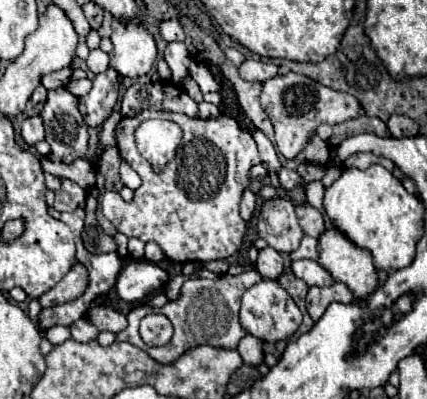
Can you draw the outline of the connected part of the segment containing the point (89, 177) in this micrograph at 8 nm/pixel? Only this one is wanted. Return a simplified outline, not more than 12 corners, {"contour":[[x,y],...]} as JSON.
{"contour":[[43,156],[45,172],[69,178],[85,190],[95,186],[95,168],[83,158],[55,164]]}

